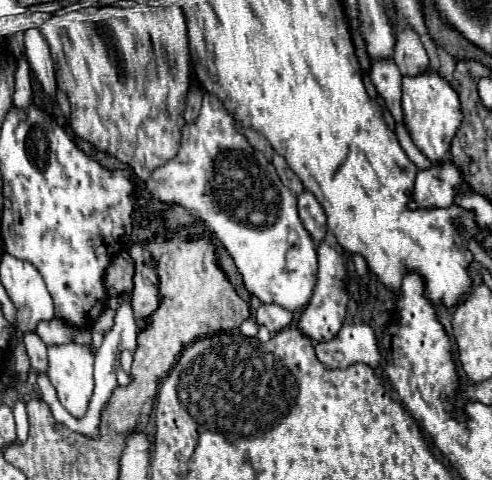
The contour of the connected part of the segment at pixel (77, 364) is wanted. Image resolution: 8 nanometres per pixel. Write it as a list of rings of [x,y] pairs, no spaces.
[[[66,343],[66,345],[56,345],[48,347],[48,371],[46,371],[50,383],[54,385],[60,403],[64,409],[74,415],[76,419],[86,415],[92,389],[94,389],[94,377],[92,377],[92,353],[86,347],[80,347],[76,343]]]

